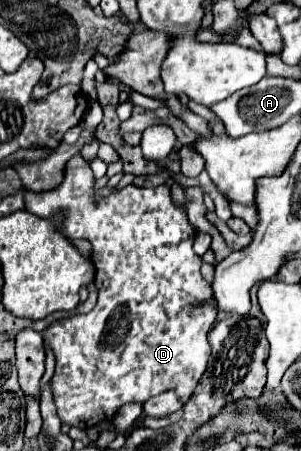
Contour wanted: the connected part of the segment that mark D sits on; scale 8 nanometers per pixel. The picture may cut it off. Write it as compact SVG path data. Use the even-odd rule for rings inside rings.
M75 155L69 163L67 163L67 169L65 169L65 179L63 183L53 189L53 191L45 191L45 193L31 193L31 191L25 191L25 207L29 213L33 215L39 215L39 217L53 217L53 215L63 215L61 219L61 233L65 233L67 237L71 239L87 239L91 245L93 245L93 253L91 253L91 261L95 265L95 285L99 289L99 299L97 299L97 305L85 313L85 315L75 315L75 317L69 317L69 319L61 319L61 321L55 321L53 325L49 325L43 333L45 337L45 343L53 349L55 353L55 359L57 359L57 365L55 365L55 375L53 375L53 395L55 395L55 405L57 405L57 415L63 423L69 423L71 427L79 427L79 429L89 429L93 425L99 425L107 419L113 419L113 415L119 411L121 405L125 403L131 403L131 401L139 401L139 403L145 403L149 397L155 397L163 391L177 391L179 399L183 403L187 403L189 395L193 393L193 389L197 387L201 375L205 373L207 369L207 361L209 361L209 355L211 355L211 347L209 347L209 341L207 341L207 333L211 329L211 325L215 323L217 319L217 313L195 313L197 309L197 303L213 303L213 289L207 281L203 281L201 277L201 257L193 251L193 239L195 239L195 229L193 225L187 221L185 217L185 209L177 207L171 199L171 191L167 185L159 185L155 189L141 189L141 187L135 187L135 185L127 185L125 189L121 189L119 193L111 193L109 197L101 199L99 203L95 203L95 179L93 179L93 173L89 169L89 165L85 163L85 159L81 155Z

